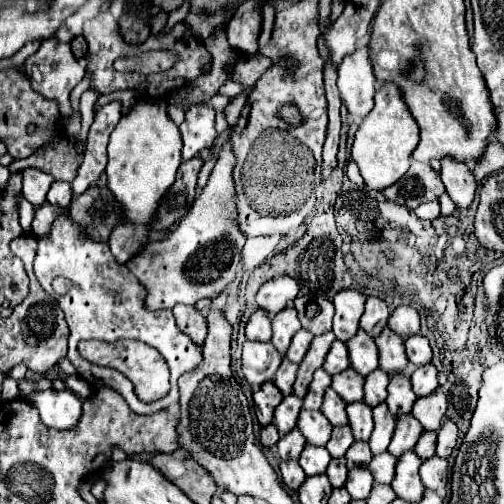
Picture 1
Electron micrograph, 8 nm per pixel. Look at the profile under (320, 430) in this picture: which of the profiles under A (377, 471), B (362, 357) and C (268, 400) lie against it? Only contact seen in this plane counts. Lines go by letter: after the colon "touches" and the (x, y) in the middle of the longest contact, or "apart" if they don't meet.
A: apart
B: apart
C: apart

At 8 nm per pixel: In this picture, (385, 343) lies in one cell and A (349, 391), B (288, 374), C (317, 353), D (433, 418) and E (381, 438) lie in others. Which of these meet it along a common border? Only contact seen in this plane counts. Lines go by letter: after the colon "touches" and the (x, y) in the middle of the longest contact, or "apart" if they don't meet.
A: apart
B: apart
C: apart
D: apart
E: apart

